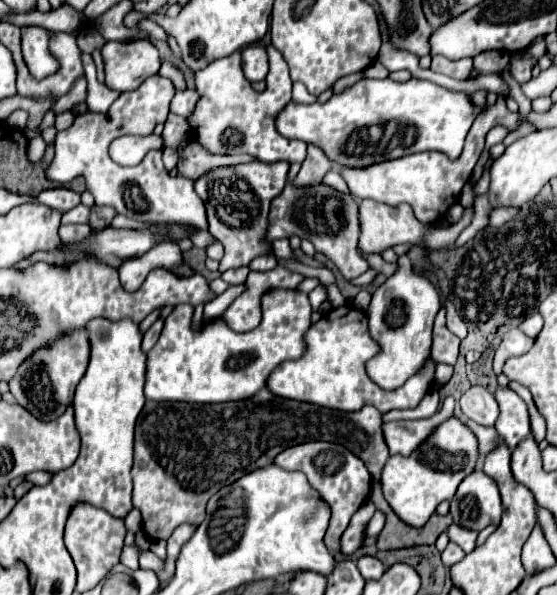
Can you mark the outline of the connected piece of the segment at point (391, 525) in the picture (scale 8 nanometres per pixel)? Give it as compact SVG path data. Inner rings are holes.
M378 502L378 510L386 514L386 526L378 536L378 548L380 550L396 550L396 548L408 548L408 546L418 546L418 544L434 544L438 534L444 532L452 518L446 516L430 516L430 520L422 528L410 528L406 522L398 520L394 510L388 504Z

